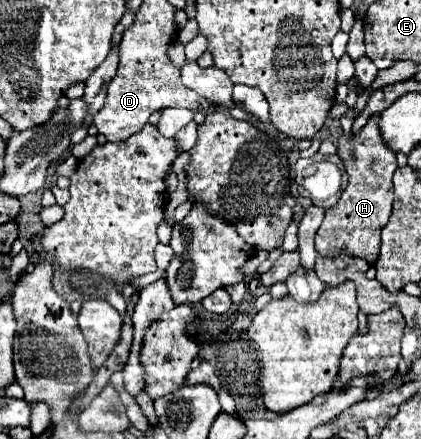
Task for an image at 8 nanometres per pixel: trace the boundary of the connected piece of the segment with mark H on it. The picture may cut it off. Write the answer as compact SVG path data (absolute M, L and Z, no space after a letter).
M372 116L360 134L352 138L340 138L338 156L344 160L350 180L340 200L326 210L326 218L316 234L316 250L320 256L336 256L340 252L348 252L356 258L364 258L368 264L374 264L378 258L380 230L392 212L392 174L398 168L396 156L388 150L380 136L378 120L380 116Z

